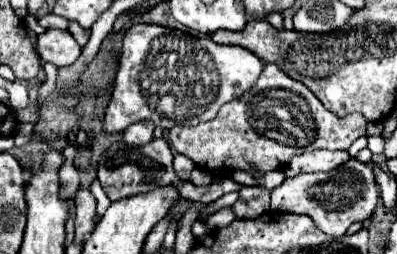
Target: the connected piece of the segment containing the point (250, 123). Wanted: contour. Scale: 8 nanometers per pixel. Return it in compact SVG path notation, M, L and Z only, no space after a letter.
M266 65L256 85L242 97L220 107L218 115L204 125L176 125L168 141L174 151L190 157L208 173L226 171L276 171L284 169L294 155L330 149L346 151L358 137L366 135L366 119L360 113L336 117L300 81L284 75L276 65Z

